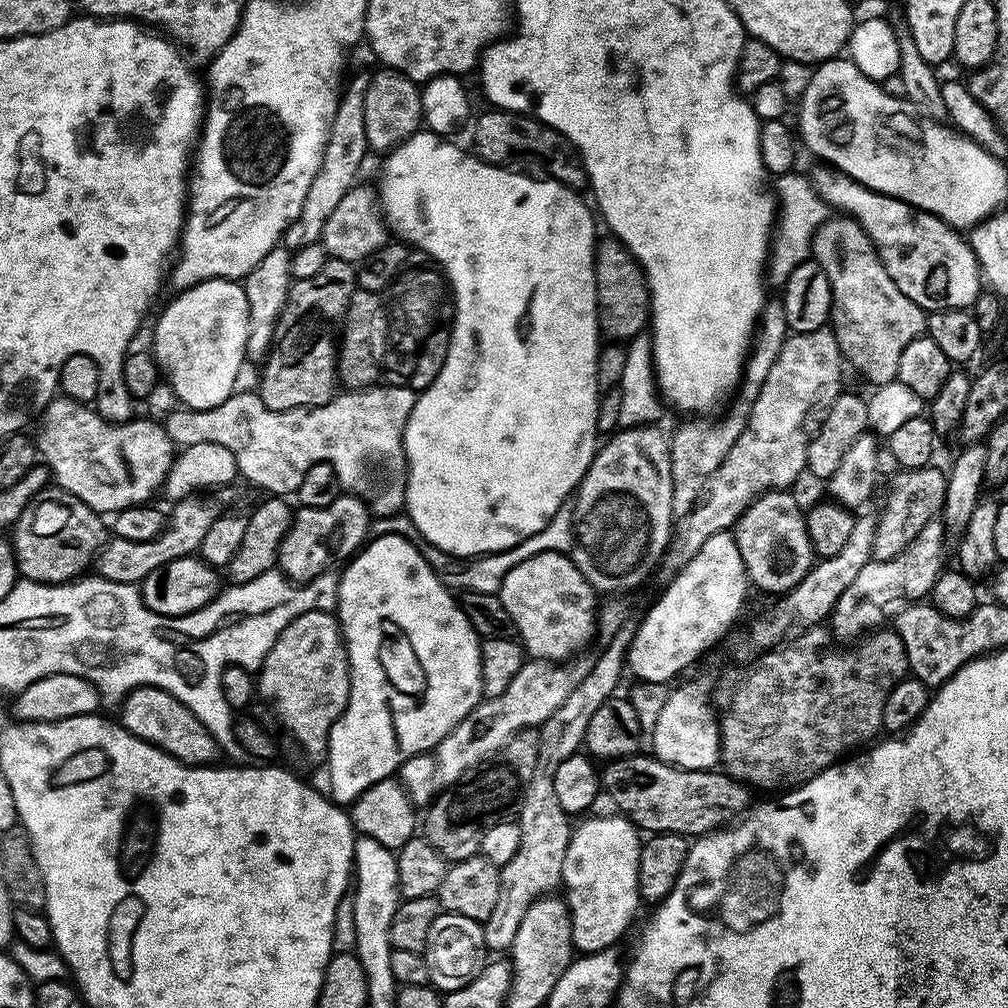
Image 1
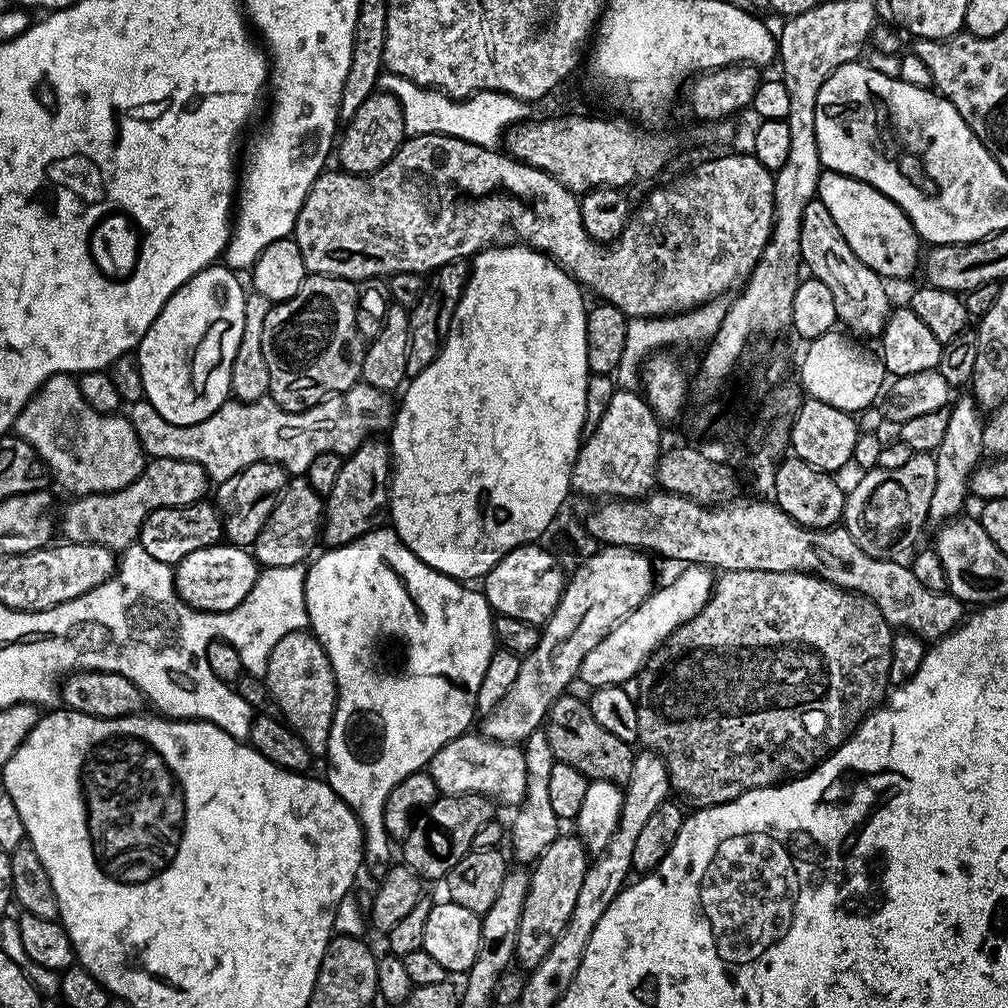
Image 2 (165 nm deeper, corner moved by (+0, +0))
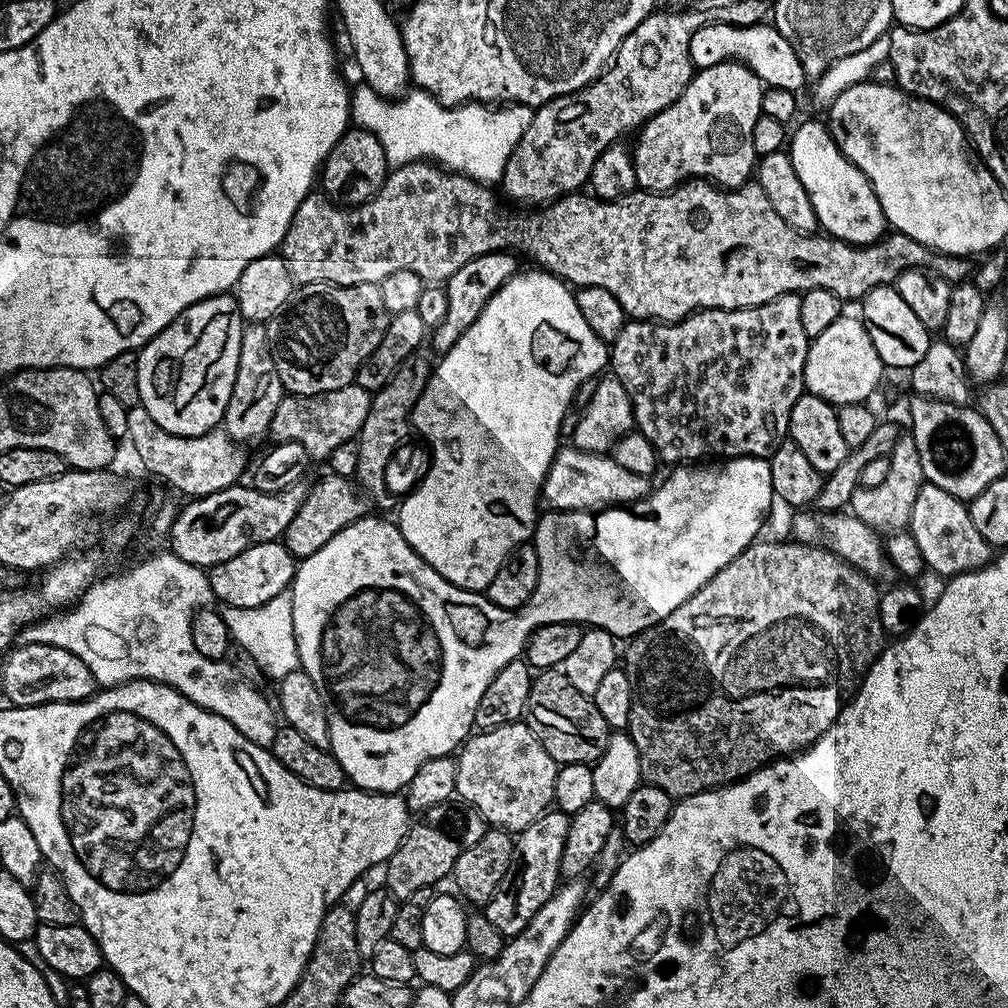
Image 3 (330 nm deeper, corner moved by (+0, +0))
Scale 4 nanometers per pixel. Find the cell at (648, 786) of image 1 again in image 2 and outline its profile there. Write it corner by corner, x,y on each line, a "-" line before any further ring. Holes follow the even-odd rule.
565,694
554,701
542,728
554,758
561,764
574,766
574,770
588,777
589,781
605,780
611,784
627,785
632,773
633,745
602,730
594,714
590,714
587,703
572,695

